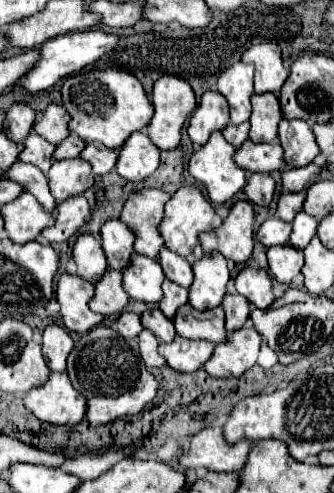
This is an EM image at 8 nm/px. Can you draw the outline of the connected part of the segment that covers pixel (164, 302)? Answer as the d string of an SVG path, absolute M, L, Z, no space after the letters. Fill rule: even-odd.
M165 279L163 281L163 299L159 301L159 309L163 311L163 315L167 315L169 319L175 315L175 311L187 303L187 289L179 287L177 283Z

